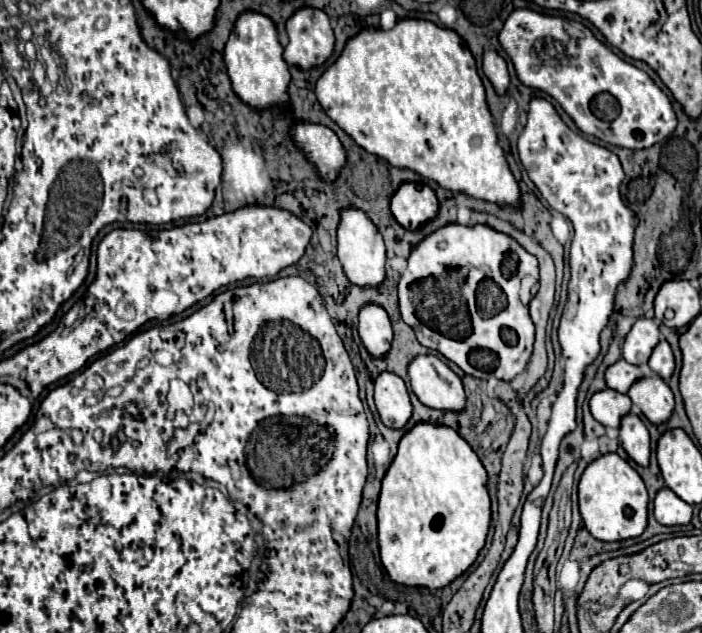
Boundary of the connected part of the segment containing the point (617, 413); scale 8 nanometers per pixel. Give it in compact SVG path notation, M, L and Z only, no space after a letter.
M605 388L601 392L597 392L591 402L591 414L597 422L601 422L603 426L611 426L611 428L619 428L621 426L621 418L625 414L631 412L633 402L627 394L615 392L611 388Z

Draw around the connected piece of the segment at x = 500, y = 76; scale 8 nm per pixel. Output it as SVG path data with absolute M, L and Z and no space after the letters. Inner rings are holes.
M495 50L485 52L485 56L483 56L483 72L491 80L495 92L499 96L503 96L507 92L507 88L509 88L509 72L507 72L505 60Z

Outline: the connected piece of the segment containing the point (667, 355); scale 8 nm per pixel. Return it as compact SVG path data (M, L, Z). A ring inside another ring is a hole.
M661 340L657 344L657 350L653 350L651 358L649 358L649 368L663 380L669 380L675 372L675 358L671 352L671 346L667 344L667 340Z

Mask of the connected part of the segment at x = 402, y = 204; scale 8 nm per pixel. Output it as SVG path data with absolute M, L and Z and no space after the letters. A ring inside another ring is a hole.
M405 182L391 200L391 214L405 230L417 230L439 212L435 192L425 184Z

